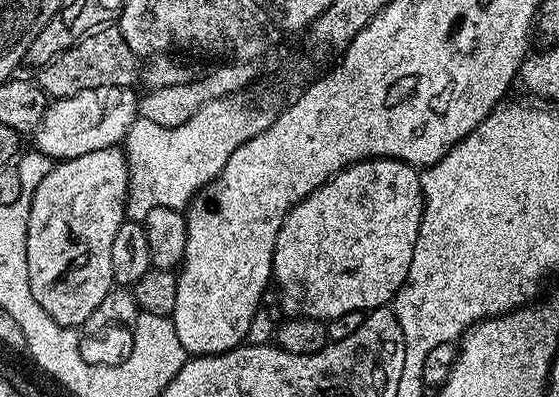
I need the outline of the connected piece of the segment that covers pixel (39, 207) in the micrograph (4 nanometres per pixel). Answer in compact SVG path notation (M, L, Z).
M110 146L107 150L88 152L84 156L68 158L51 166L54 167L39 180L34 194L29 195L30 211L26 217L26 260L29 284L32 288L32 296L36 298L40 308L44 308L44 312L48 312L48 316L52 316L52 320L56 320L62 326L78 328L86 323L88 316L92 316L92 312L96 312L96 308L100 308L100 300L104 300L104 296L108 296L108 292L115 285L112 276L112 239L116 237L116 232L120 232L120 224L127 221L126 195L130 188L130 163L125 149Z

